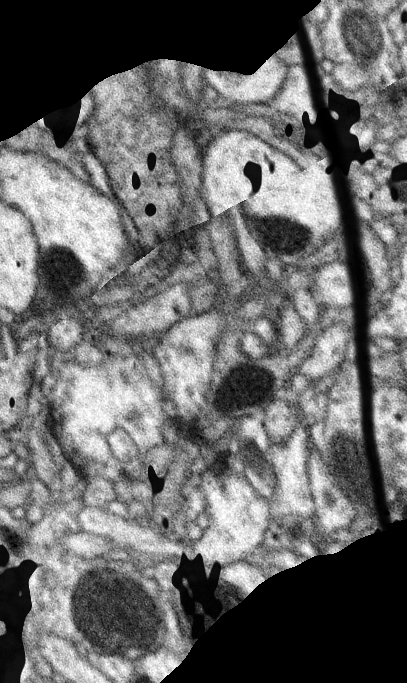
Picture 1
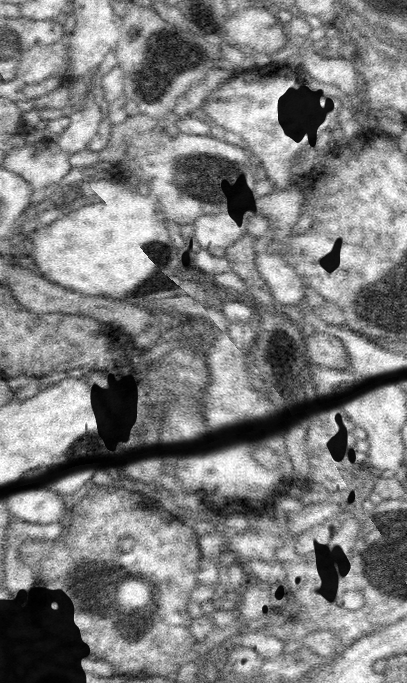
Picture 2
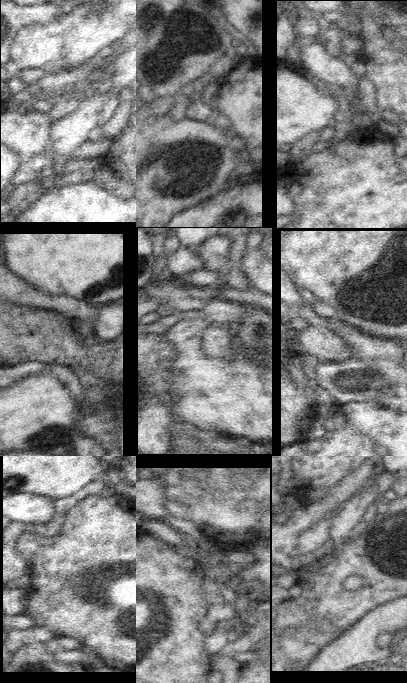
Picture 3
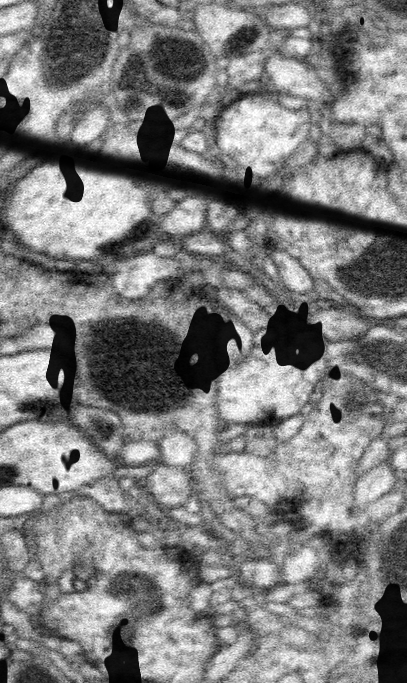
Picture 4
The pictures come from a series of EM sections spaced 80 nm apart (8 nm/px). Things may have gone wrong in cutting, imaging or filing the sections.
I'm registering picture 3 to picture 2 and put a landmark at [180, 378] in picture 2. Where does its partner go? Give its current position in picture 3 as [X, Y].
[145, 362]

